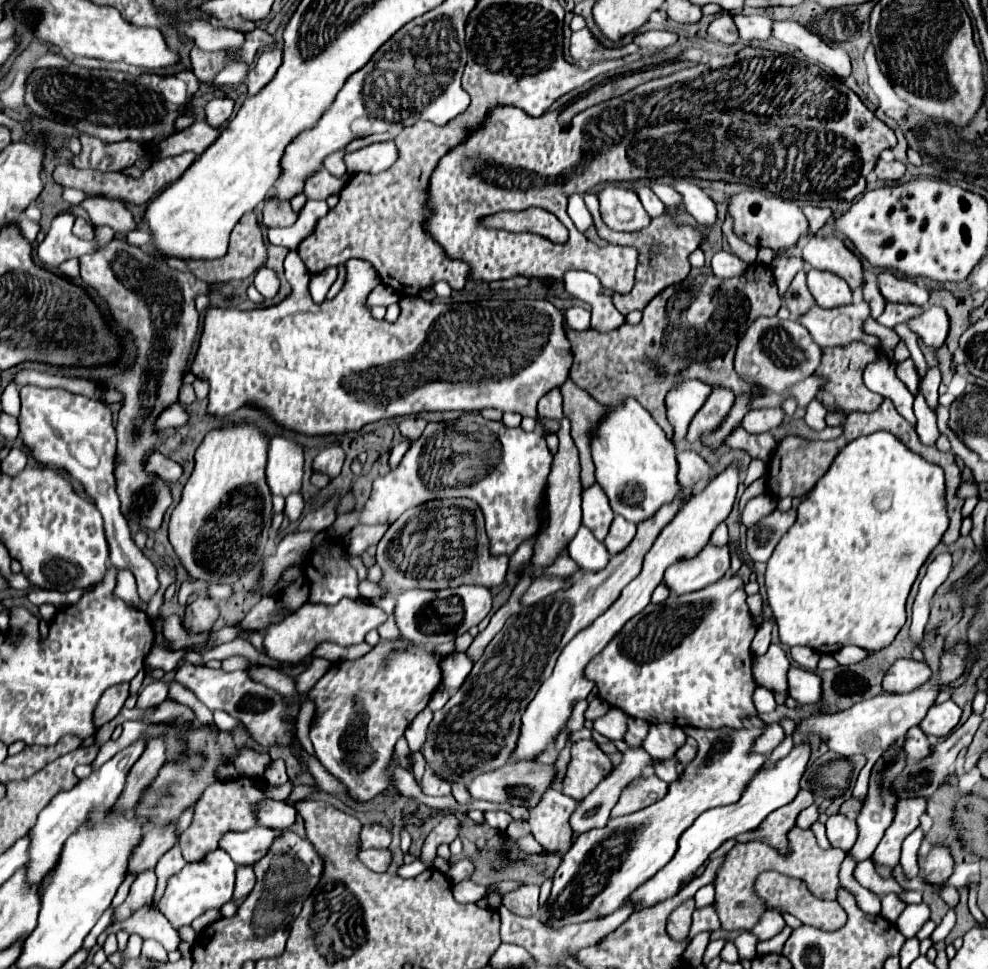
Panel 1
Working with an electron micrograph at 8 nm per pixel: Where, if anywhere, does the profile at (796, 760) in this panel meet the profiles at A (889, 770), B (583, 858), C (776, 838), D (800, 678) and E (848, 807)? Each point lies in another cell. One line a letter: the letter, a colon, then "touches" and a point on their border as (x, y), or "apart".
A: apart
B: touches (686, 829)
C: touches (768, 816)
D: apart
E: apart

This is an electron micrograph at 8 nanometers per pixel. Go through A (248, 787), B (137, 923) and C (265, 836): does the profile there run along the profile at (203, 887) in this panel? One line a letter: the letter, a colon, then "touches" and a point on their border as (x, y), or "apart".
A: touches (204, 857)
B: touches (165, 916)
C: touches (228, 855)

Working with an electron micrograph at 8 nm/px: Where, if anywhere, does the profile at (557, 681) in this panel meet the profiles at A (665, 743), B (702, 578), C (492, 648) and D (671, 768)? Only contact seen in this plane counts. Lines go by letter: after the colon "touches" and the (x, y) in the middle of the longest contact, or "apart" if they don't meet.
A: apart
B: touches (681, 559)
C: touches (589, 625)
D: apart

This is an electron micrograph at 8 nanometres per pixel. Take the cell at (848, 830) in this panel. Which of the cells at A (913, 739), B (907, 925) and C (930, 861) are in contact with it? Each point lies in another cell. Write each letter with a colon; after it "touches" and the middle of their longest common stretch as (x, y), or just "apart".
A: apart
B: apart
C: apart

